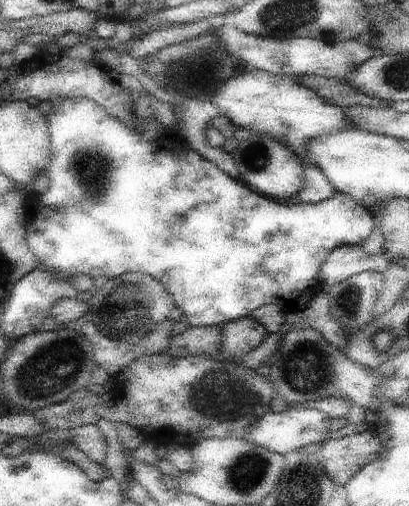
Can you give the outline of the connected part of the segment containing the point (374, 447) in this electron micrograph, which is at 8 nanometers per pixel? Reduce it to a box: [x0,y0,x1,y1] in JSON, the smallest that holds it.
[317,431,382,485]

